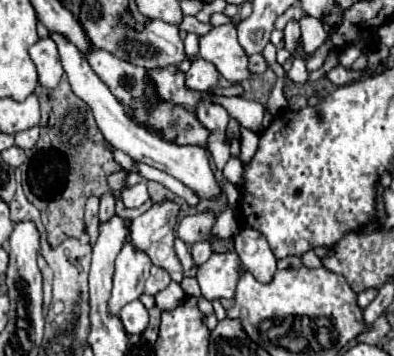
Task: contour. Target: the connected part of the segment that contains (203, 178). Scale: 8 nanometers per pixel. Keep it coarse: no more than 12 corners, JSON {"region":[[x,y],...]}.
{"region":[[64,39],[72,91],[92,107],[104,139],[176,177],[200,199],[222,187],[202,147],[164,143],[140,127]]}

